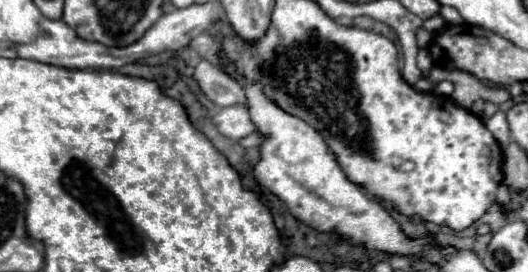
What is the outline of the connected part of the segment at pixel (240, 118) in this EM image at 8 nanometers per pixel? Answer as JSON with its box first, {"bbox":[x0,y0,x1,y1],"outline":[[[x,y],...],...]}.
{"bbox":[212,105,254,139],"outline":[[[232,105],[232,107],[222,107],[214,113],[212,123],[218,127],[218,131],[228,137],[228,139],[242,139],[250,133],[254,133],[254,123],[250,121],[248,109],[242,105]]]}

